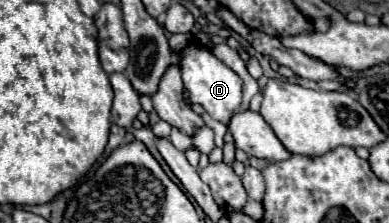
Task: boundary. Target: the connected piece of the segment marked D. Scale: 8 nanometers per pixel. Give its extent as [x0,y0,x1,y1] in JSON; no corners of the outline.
[179,43,241,123]

